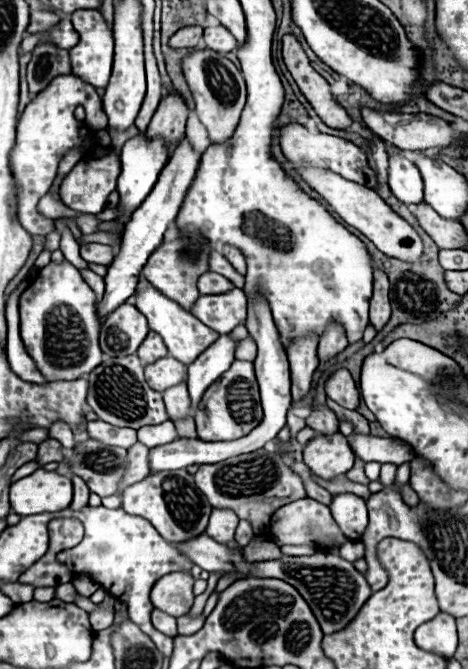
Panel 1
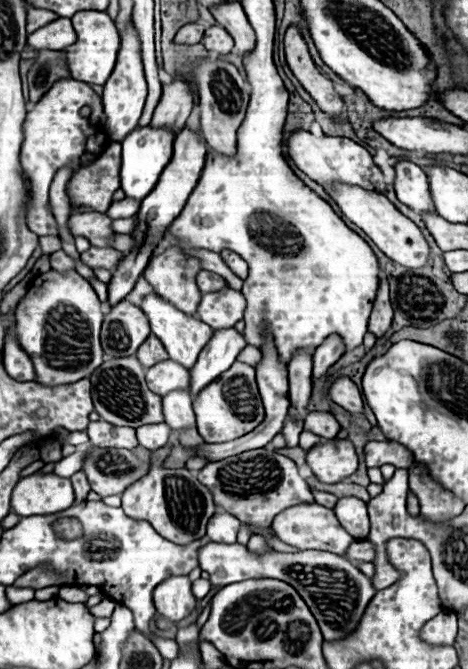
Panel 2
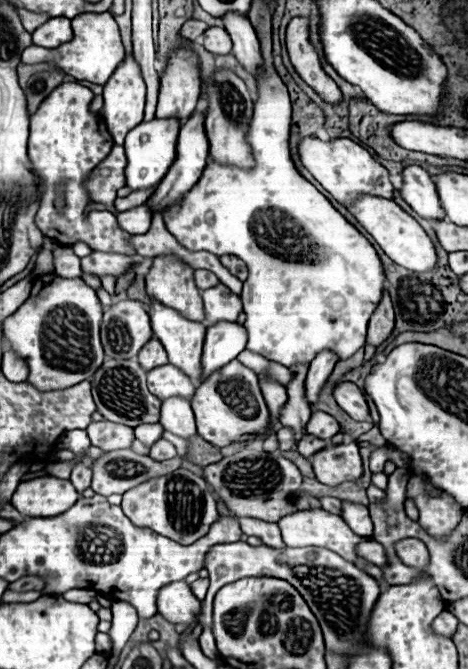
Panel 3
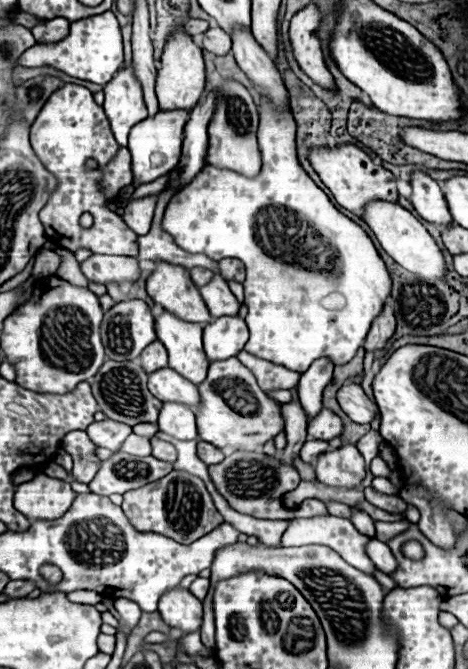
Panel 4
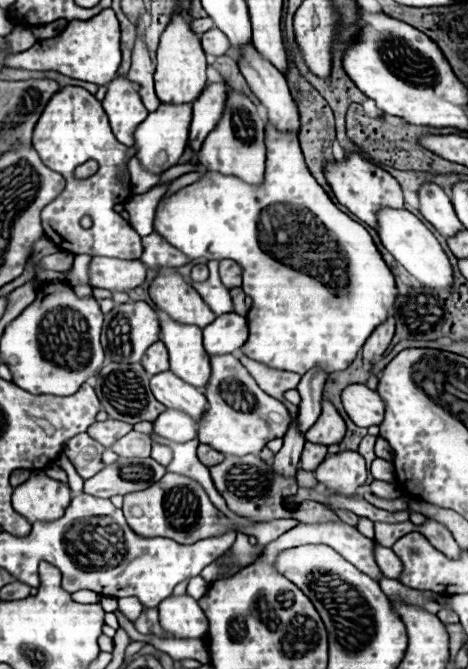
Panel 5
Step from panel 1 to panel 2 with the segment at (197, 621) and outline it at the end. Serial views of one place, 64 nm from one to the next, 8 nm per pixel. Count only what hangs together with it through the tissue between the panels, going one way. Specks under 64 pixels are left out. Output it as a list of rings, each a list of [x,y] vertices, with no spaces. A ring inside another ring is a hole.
[[[194,622],[194,624],[188,624],[188,626],[184,626],[184,628],[178,628],[176,642],[178,642],[178,644],[190,644],[190,642],[196,640],[198,632],[200,632],[200,628],[198,628],[196,622]]]

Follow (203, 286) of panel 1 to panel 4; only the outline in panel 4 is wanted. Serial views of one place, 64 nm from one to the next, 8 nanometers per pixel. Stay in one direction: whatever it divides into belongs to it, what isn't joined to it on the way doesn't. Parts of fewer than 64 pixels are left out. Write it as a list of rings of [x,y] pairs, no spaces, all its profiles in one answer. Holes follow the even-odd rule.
[[[194,268],[194,270],[190,270],[190,274],[192,274],[192,280],[196,286],[206,286],[214,278],[214,274],[206,272],[204,268]]]

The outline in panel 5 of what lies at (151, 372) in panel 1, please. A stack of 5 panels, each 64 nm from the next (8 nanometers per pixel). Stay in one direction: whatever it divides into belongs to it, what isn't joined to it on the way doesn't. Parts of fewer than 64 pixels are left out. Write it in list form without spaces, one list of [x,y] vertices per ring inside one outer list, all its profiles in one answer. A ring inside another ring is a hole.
[[[160,372],[150,378],[152,394],[168,408],[182,408],[182,412],[200,420],[202,412],[206,410],[206,398],[200,394],[198,388],[186,384],[174,372]]]

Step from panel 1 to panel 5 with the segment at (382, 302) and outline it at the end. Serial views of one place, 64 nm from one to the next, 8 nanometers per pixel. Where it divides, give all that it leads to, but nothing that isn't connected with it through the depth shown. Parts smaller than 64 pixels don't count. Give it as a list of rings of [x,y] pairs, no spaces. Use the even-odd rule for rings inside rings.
[[[390,314],[380,326],[374,328],[374,332],[370,334],[370,338],[366,340],[364,350],[362,350],[364,352],[364,364],[374,362],[374,358],[382,356],[384,350],[390,346],[392,336],[394,336],[394,318]]]

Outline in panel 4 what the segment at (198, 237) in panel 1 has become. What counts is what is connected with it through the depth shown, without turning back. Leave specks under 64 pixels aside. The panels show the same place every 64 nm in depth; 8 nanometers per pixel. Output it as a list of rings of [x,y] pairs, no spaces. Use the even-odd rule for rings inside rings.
[[[156,262],[154,272],[146,280],[146,290],[156,304],[174,316],[196,324],[210,322],[206,304],[186,268],[168,262]]]

